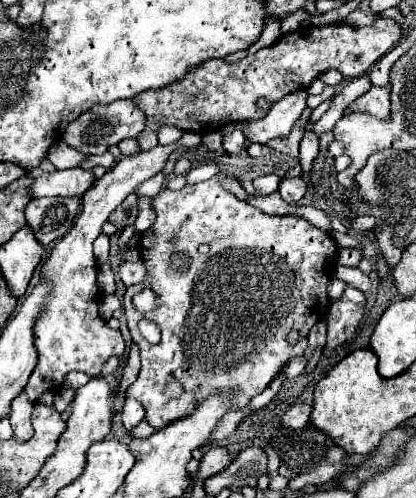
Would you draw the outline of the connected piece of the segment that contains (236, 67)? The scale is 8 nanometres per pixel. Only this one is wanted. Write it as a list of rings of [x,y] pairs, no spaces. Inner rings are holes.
[[[376,17],[370,27],[310,27],[282,35],[282,39],[278,39],[274,45],[264,47],[254,55],[246,55],[236,63],[228,63],[224,59],[204,61],[202,65],[194,67],[182,81],[166,85],[166,89],[138,93],[132,99],[136,107],[146,115],[146,127],[136,135],[136,141],[142,149],[152,149],[158,143],[154,137],[162,125],[206,135],[226,123],[260,119],[264,113],[256,107],[256,99],[264,97],[274,103],[292,91],[306,89],[318,75],[328,69],[336,69],[350,79],[360,77],[398,43],[400,31],[400,23],[380,17]]]

